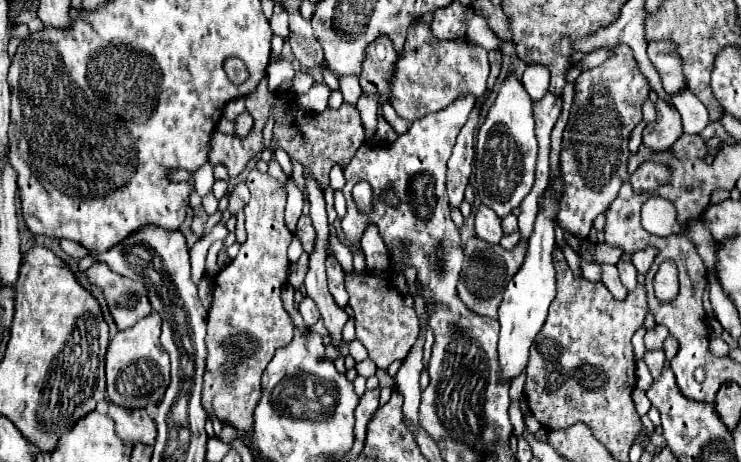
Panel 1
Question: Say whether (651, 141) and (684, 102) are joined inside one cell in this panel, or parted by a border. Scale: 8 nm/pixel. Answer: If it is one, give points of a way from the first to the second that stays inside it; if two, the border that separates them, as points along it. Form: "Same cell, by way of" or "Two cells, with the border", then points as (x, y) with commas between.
Two cells, with the border (671, 102), (682, 116), (684, 133)

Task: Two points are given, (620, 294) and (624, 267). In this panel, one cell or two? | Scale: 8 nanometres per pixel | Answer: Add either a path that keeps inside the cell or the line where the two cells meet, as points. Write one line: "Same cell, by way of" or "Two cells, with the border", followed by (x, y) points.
Two cells, with the border (616, 265), (616, 267), (618, 268), (620, 281), (629, 292)

